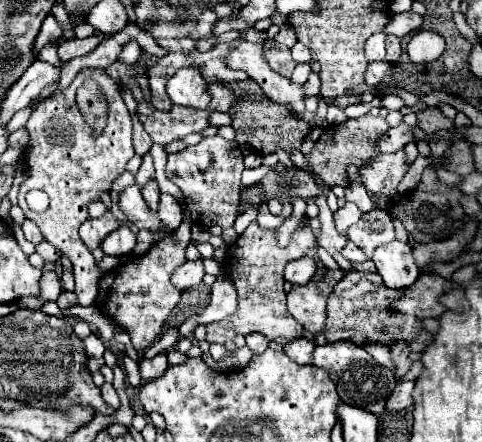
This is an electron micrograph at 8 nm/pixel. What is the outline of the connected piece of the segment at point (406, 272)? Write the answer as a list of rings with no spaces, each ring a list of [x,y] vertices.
[[[397,239],[387,245],[381,245],[375,251],[373,263],[383,279],[383,285],[389,289],[411,287],[411,283],[419,277],[419,269],[413,261],[411,245],[401,243]]]

